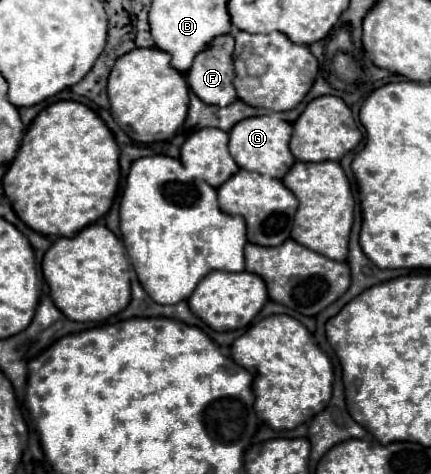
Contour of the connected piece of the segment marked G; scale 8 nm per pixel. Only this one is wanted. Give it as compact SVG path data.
M276 114L252 116L246 120L240 120L230 130L230 146L232 146L230 154L234 156L236 164L244 170L258 172L270 178L282 178L294 164L294 156L288 148L290 136L292 136L292 124L286 120L280 120Z

